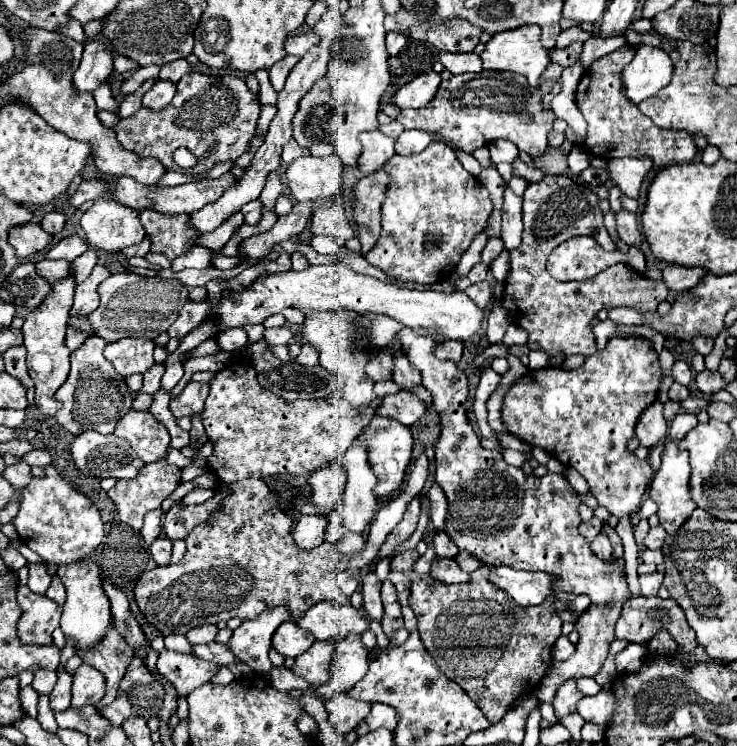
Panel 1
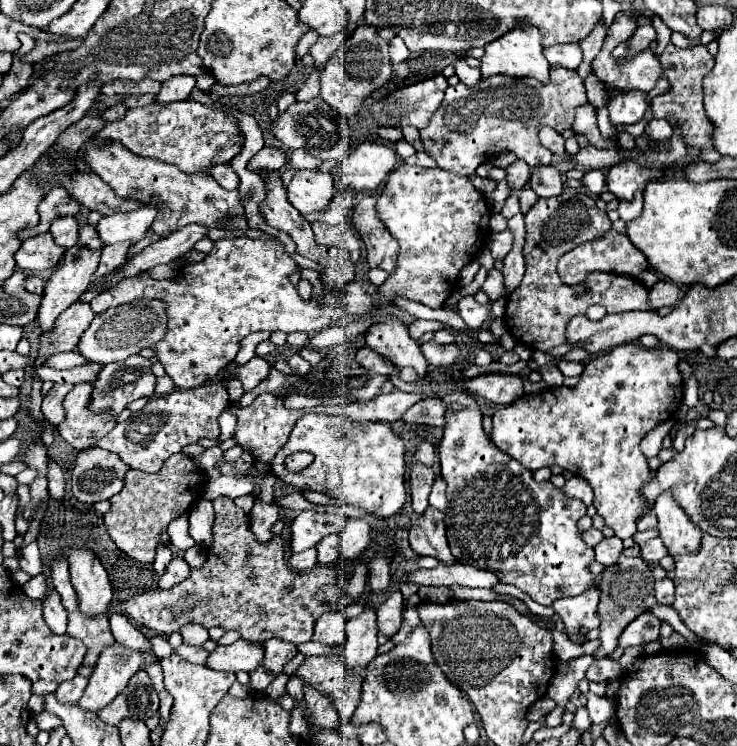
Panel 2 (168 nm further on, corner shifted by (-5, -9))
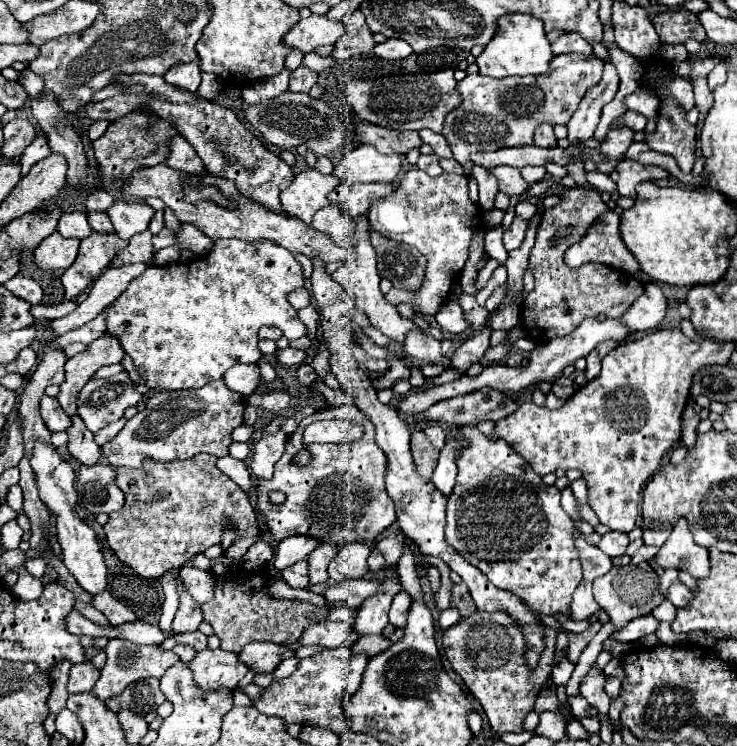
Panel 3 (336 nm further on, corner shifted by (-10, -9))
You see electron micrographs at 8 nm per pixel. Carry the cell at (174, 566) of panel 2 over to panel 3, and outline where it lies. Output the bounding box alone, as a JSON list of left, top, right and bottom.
[180,565,214,605]

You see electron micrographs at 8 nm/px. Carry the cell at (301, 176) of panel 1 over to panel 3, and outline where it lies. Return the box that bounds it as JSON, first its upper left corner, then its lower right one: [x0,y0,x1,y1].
[282,169,338,225]

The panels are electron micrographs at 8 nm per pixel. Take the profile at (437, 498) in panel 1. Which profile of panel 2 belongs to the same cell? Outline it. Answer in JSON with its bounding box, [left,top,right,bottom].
[429,475,447,511]

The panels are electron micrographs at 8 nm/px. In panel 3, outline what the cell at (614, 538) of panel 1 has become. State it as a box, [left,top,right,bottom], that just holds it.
[594,561,664,633]

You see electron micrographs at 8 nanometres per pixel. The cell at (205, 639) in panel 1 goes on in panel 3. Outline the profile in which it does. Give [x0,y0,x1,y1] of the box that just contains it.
[172,583,204,633]

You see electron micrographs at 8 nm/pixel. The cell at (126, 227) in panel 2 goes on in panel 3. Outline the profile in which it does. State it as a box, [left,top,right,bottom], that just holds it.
[108,201,154,239]

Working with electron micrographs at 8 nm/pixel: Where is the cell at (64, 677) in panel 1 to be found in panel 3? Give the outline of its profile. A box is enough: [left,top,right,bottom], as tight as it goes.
[66,661,100,693]

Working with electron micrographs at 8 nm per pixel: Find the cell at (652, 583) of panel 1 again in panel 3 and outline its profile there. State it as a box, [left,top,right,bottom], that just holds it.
[668,581,692,607]

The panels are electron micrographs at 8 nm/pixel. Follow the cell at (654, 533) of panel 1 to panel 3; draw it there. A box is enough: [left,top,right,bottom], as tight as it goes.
[632,545,660,563]

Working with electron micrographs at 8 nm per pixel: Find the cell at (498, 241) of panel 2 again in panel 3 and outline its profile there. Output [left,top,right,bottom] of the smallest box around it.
[504,217,528,251]

